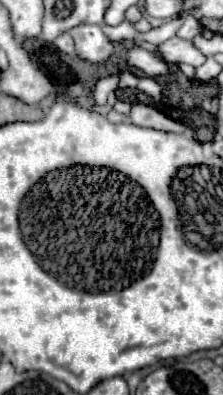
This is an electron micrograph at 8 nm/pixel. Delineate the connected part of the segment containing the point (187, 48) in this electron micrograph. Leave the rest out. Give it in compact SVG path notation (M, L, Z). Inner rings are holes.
M170 38L168 42L164 42L162 46L158 46L158 54L162 56L162 60L166 62L186 62L190 66L202 66L206 62L206 56L194 46L192 40L184 40L184 38Z

